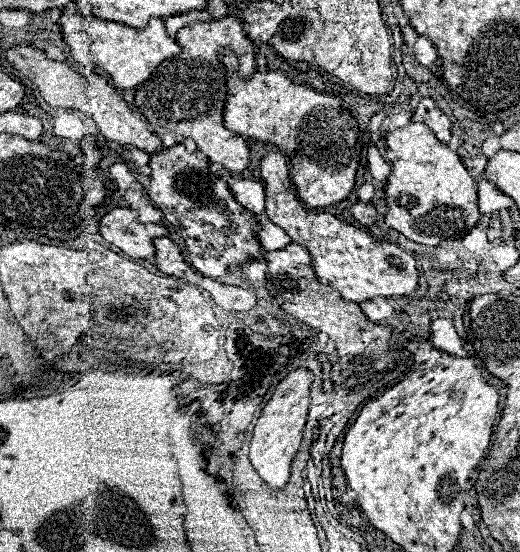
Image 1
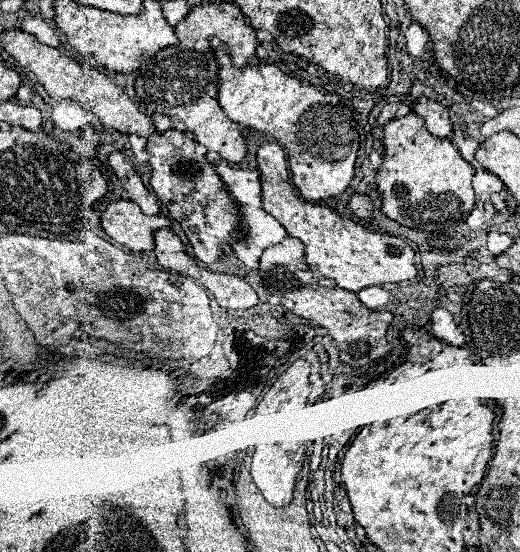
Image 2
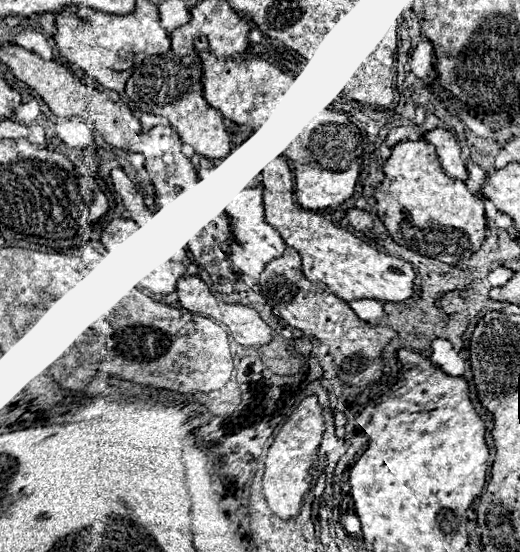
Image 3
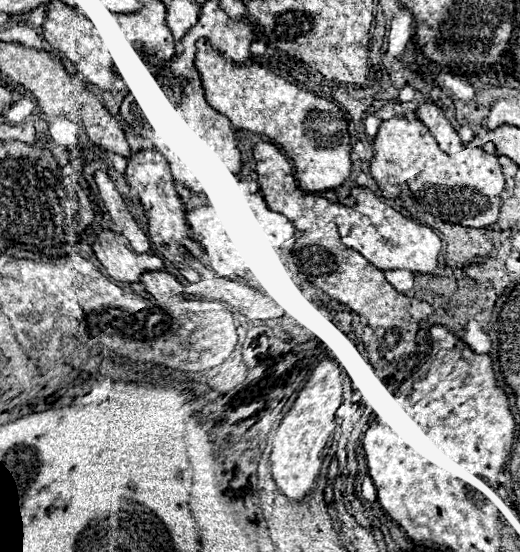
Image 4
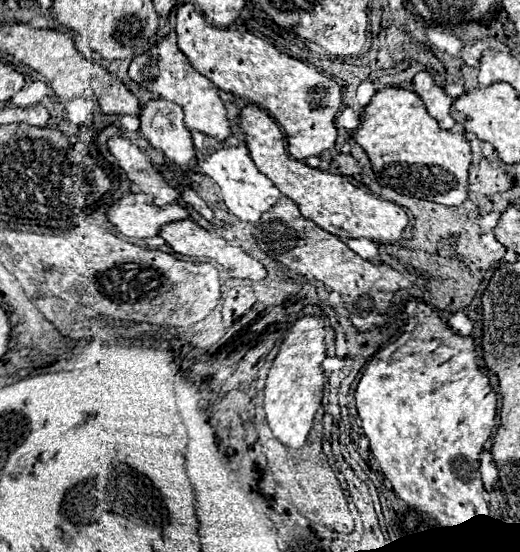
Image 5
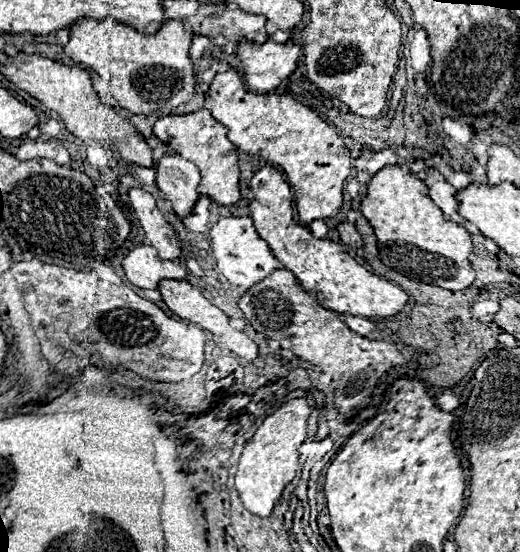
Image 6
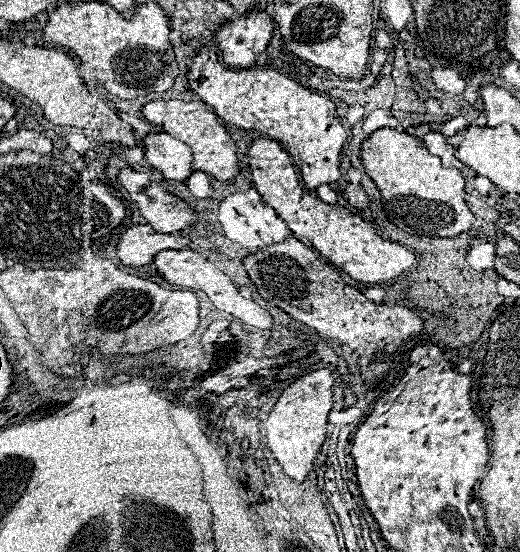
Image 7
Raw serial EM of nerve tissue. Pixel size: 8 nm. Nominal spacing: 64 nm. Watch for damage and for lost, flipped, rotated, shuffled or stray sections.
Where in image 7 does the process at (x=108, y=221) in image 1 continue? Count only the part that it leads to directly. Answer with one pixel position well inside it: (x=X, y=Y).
(x=138, y=246)

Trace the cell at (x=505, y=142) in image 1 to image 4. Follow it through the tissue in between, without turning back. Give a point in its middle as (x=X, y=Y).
(x=504, y=111)

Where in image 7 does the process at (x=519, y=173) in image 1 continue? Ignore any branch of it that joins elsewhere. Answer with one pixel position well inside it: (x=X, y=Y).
(x=496, y=152)

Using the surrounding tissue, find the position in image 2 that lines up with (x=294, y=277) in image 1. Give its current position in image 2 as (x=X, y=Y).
(x=293, y=272)

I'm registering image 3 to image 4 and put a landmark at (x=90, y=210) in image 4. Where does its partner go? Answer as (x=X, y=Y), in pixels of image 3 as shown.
(x=105, y=204)

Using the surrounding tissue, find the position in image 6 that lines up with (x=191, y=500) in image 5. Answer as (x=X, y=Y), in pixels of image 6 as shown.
(x=163, y=549)

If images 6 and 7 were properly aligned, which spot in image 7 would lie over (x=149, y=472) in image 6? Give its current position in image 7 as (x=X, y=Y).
(x=179, y=445)

